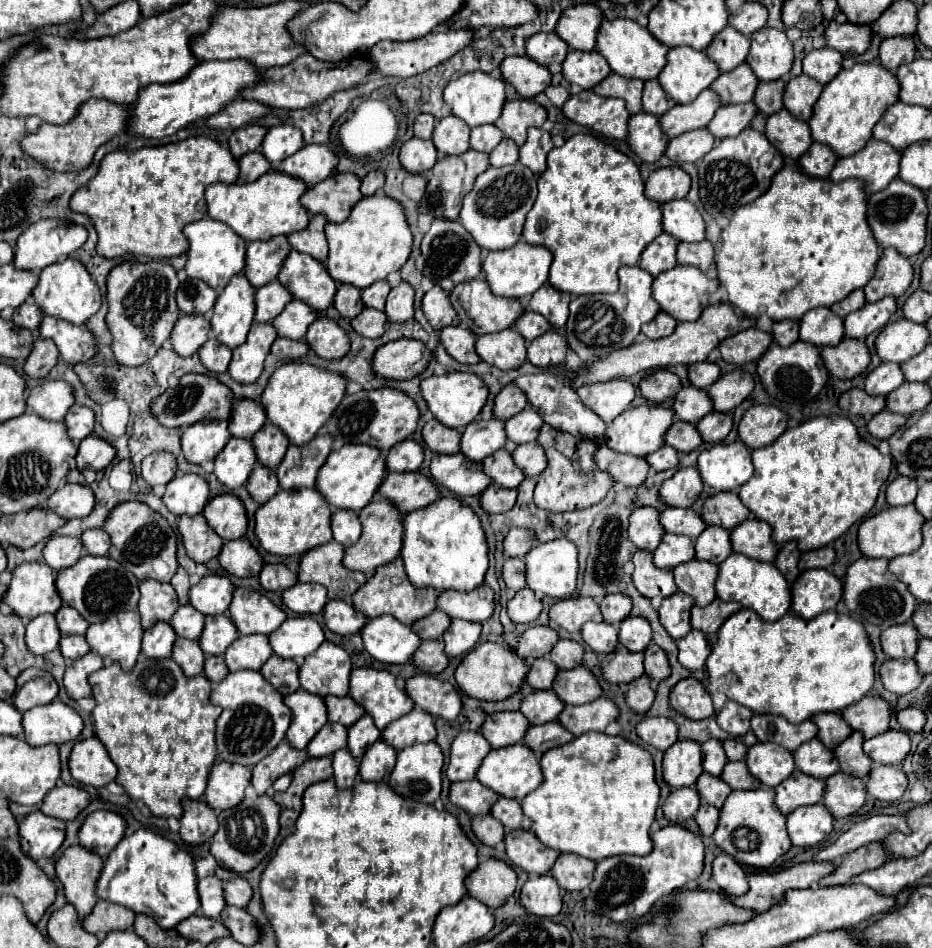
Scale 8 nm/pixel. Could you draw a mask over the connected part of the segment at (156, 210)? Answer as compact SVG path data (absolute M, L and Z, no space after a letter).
M208 136L134 152L114 150L102 158L98 176L72 196L70 208L92 218L98 232L96 250L104 258L172 258L188 250L182 228L206 216L204 188L214 182L232 184L238 174L240 166L232 152Z

